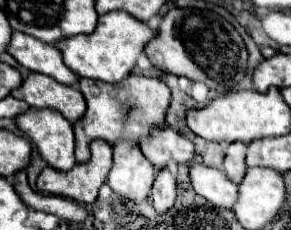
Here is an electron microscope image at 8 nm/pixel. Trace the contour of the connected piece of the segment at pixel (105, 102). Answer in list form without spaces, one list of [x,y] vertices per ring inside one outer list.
[[[130,74],[120,84],[108,84],[102,80],[88,80],[82,78],[78,82],[80,92],[86,98],[86,114],[74,124],[76,134],[76,160],[80,164],[90,160],[90,142],[96,138],[106,140],[108,144],[116,144],[116,140],[128,140],[140,144],[142,138],[148,138],[152,130],[166,124],[168,104],[172,94],[168,86],[162,84],[158,78],[146,78],[138,74]]]

